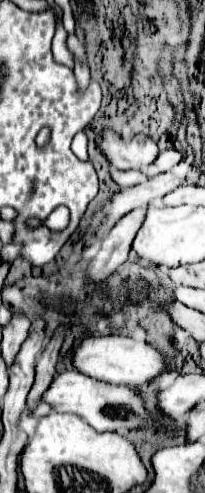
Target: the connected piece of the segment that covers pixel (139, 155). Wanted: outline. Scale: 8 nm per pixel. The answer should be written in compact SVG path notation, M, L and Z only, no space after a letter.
M103 130L101 150L109 158L113 168L119 170L145 170L159 156L159 146L149 136L133 136L131 142L125 142L113 130Z

